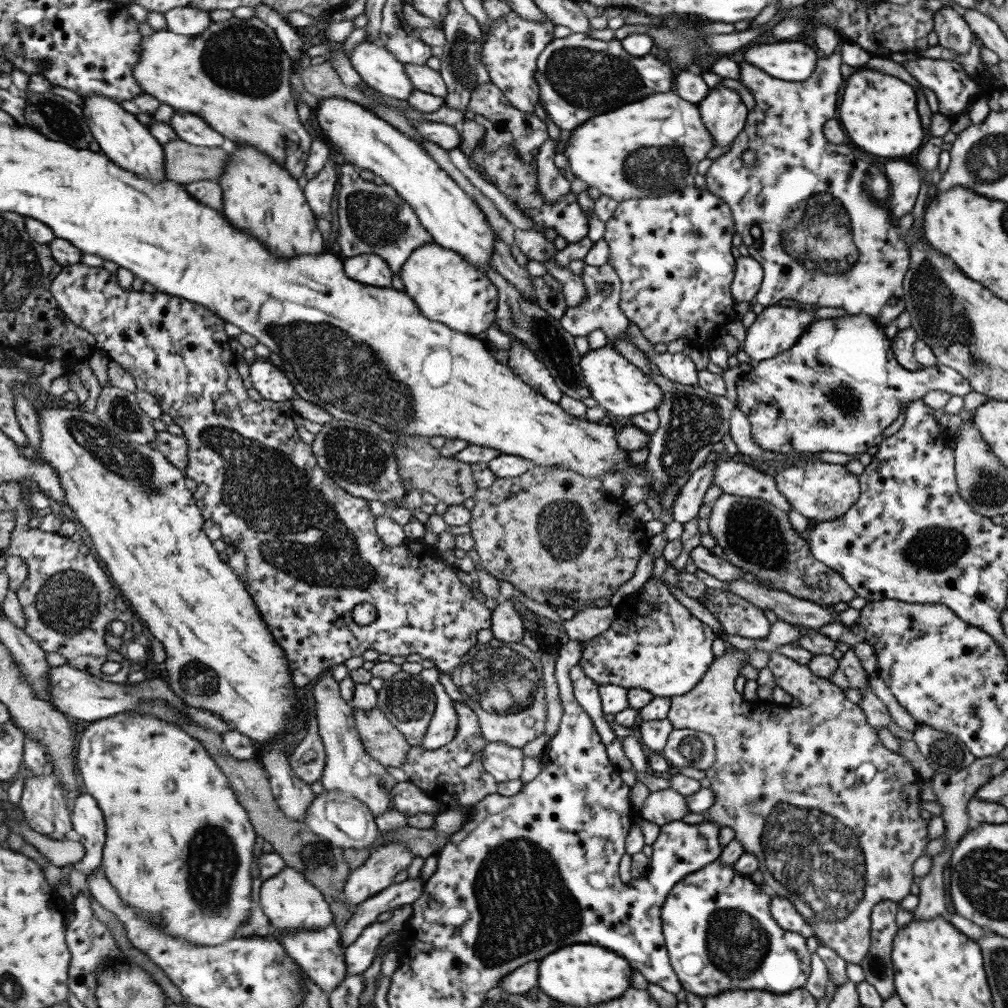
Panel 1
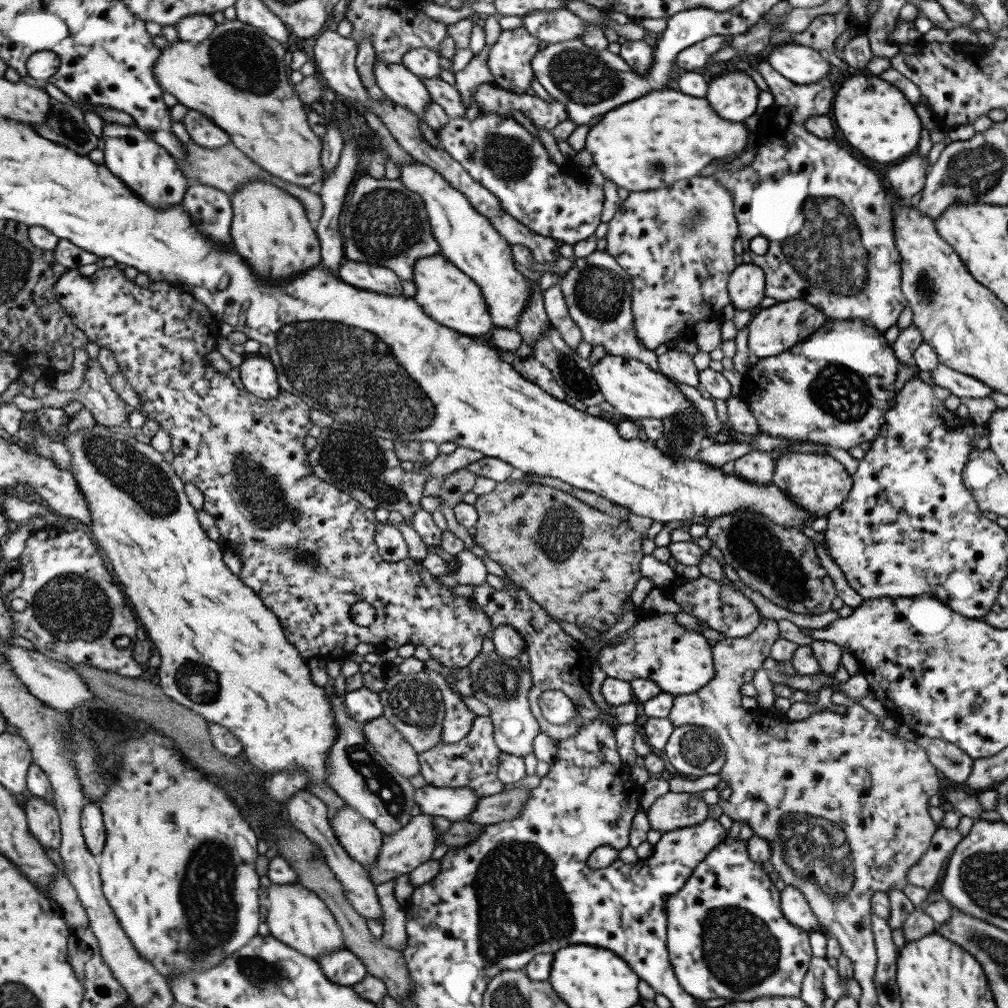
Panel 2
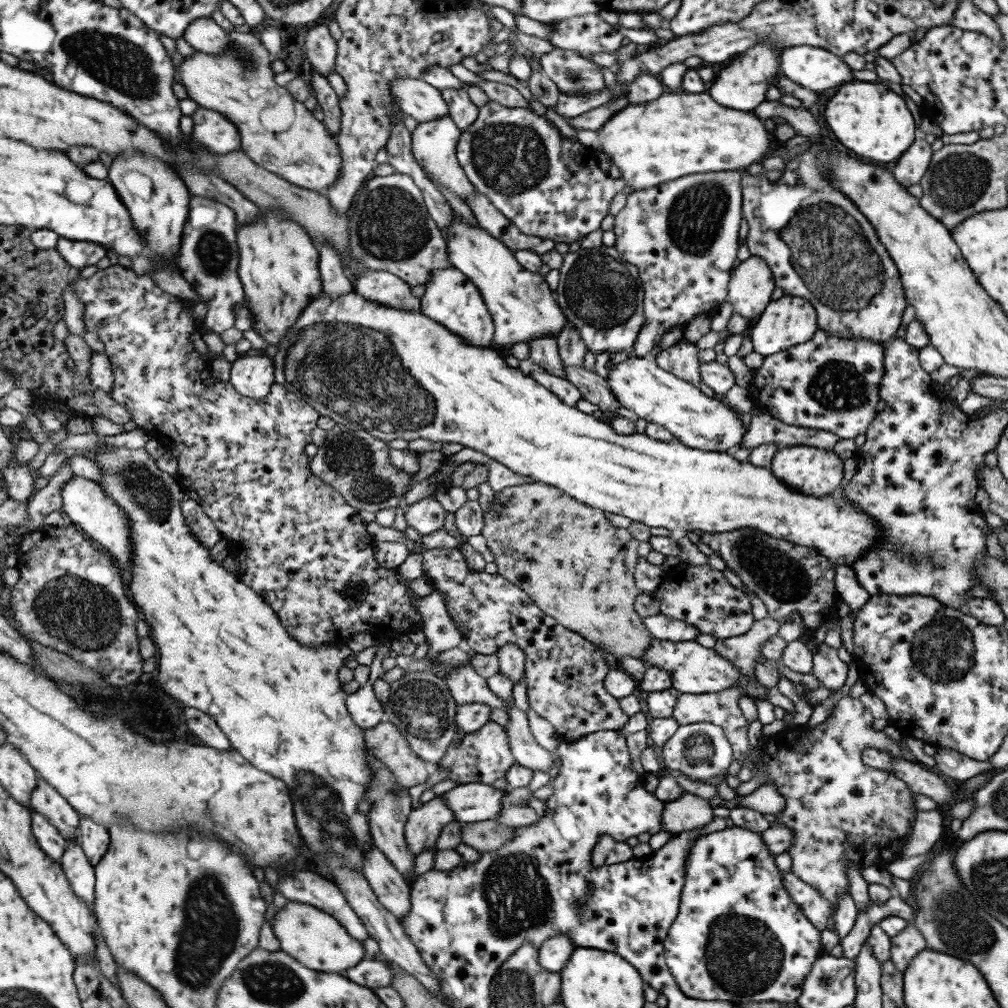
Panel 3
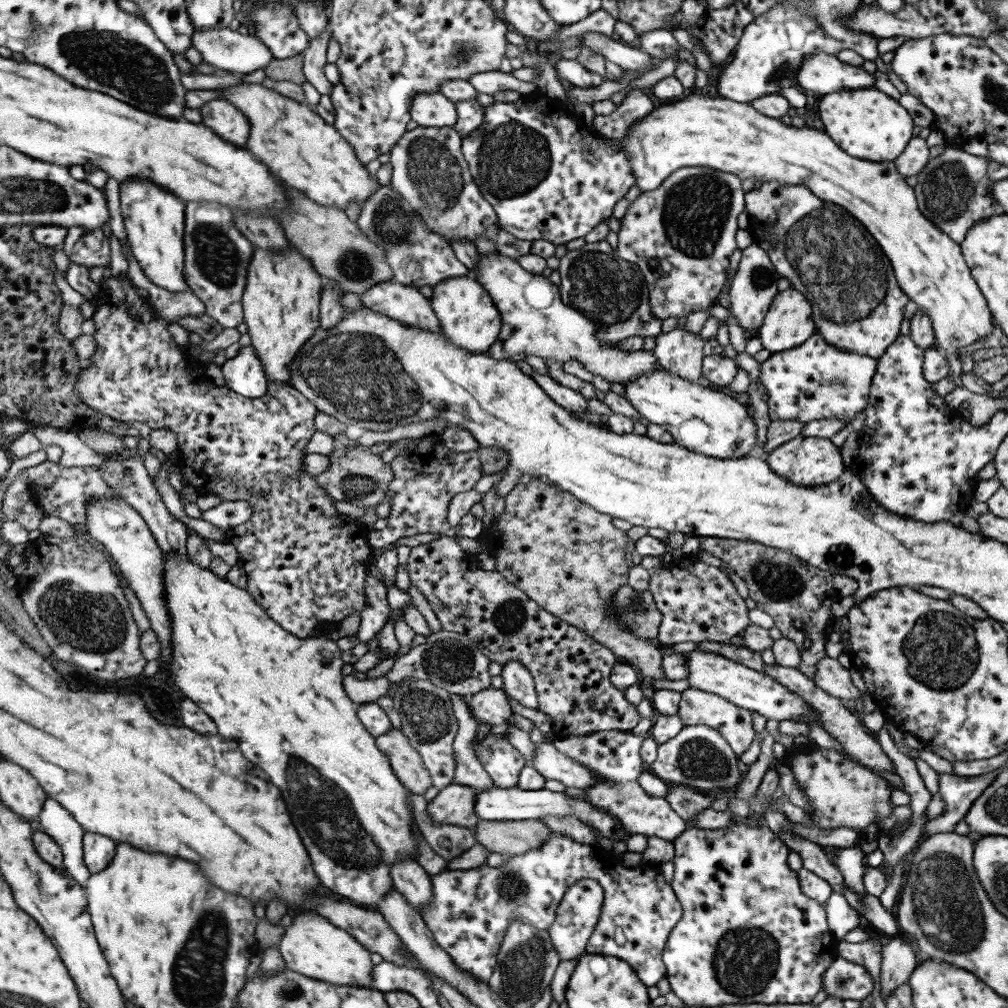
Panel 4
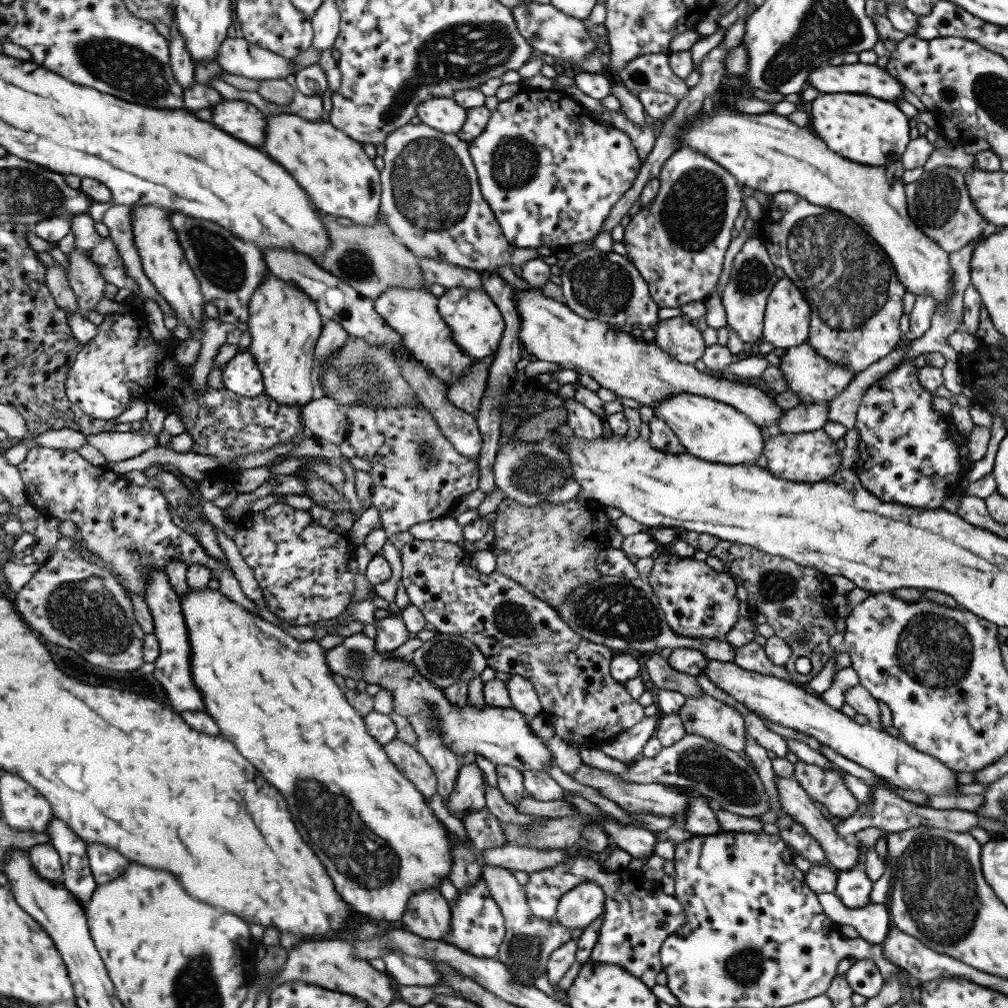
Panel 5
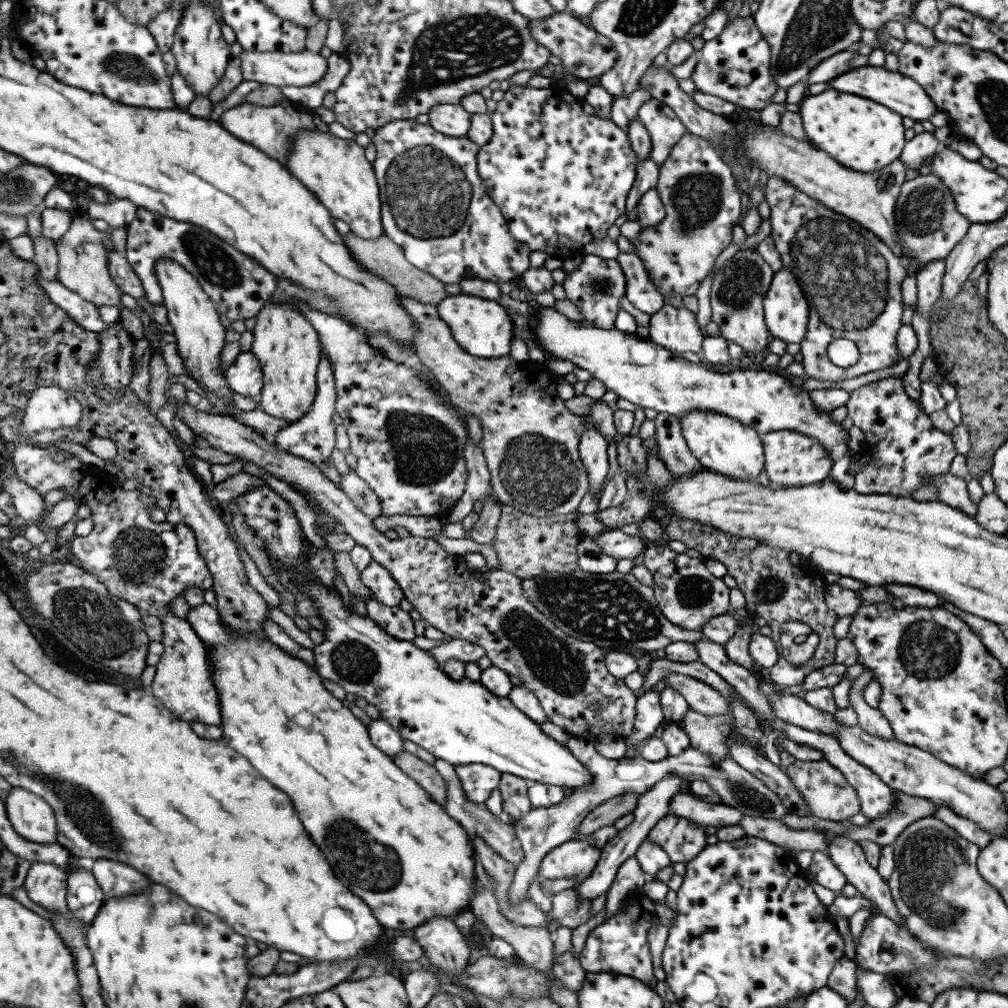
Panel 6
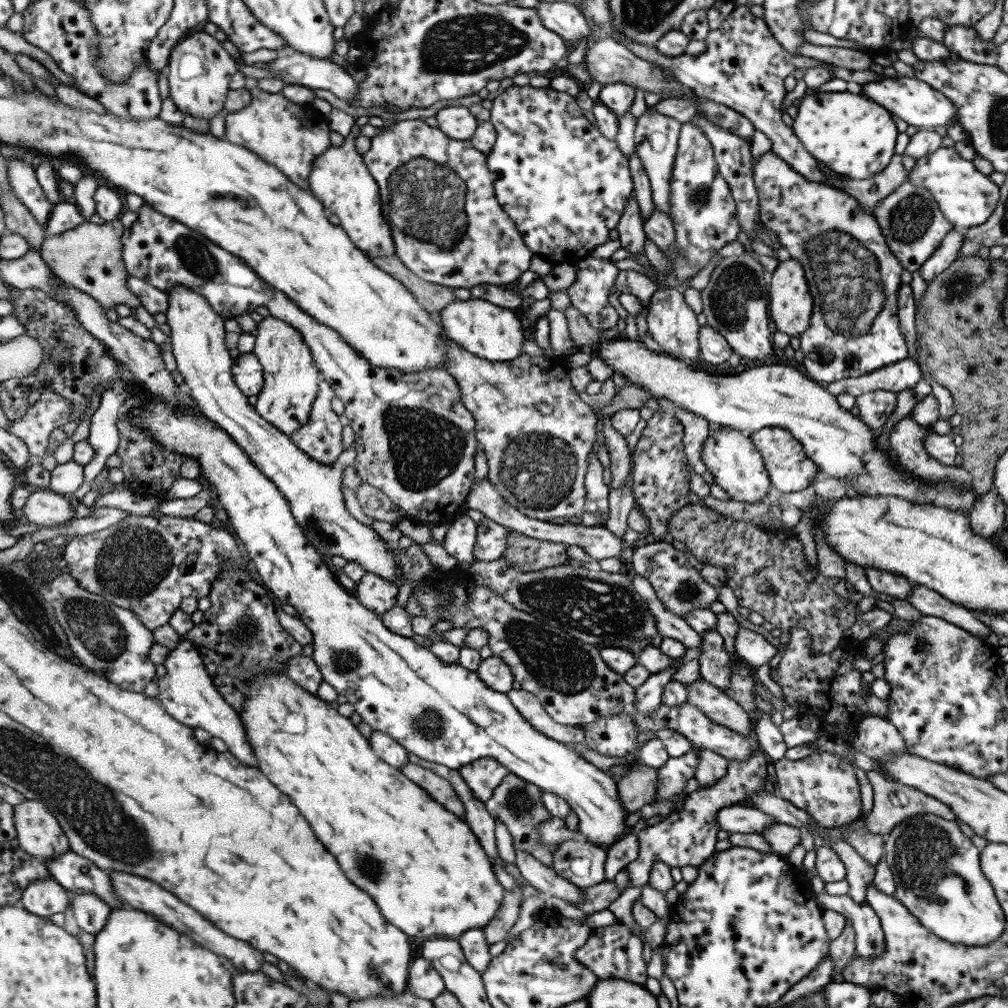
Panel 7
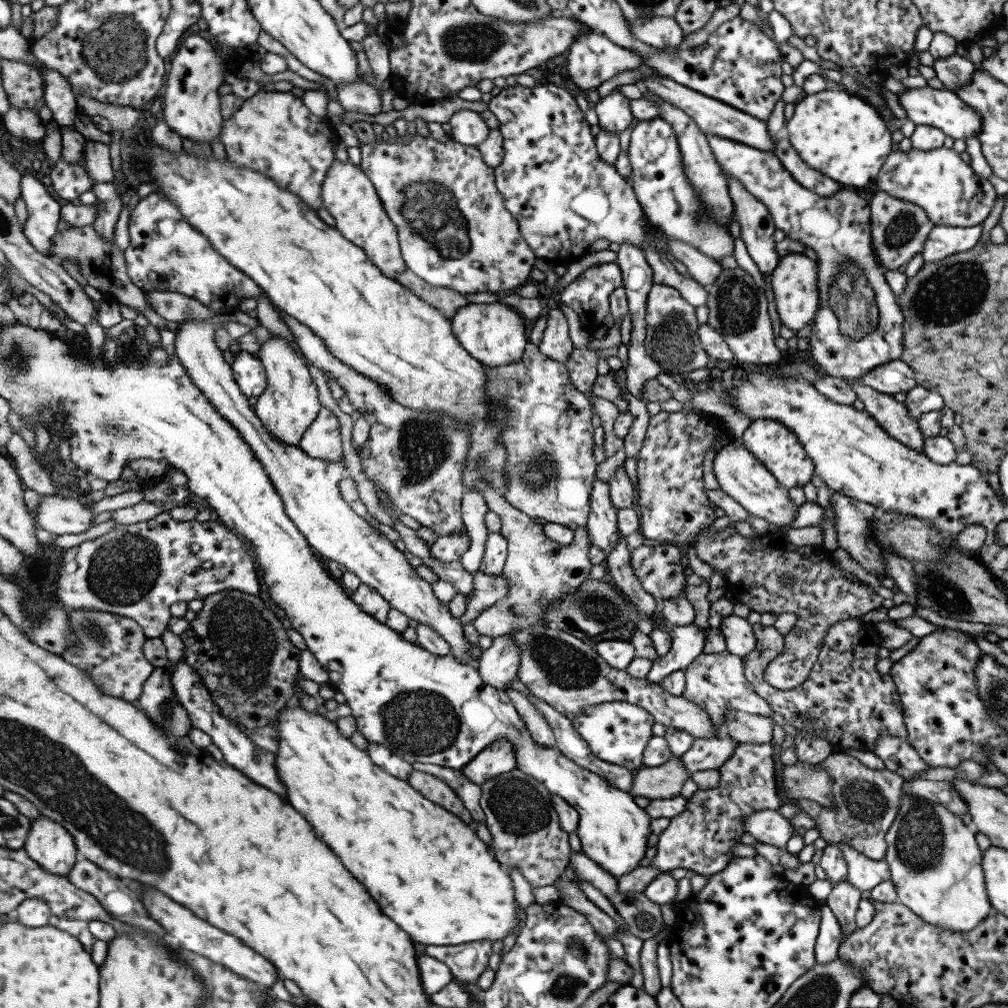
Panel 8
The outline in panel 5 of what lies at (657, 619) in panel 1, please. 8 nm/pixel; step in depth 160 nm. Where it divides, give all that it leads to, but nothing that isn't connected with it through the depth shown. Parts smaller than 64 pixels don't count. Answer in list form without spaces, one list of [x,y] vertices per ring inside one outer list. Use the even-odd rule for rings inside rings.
[[[708,660],[703,675],[716,688],[742,704],[747,711],[767,722],[797,730],[814,738],[820,745],[829,747],[843,758],[870,770],[875,776],[897,788],[918,790],[926,795],[957,793],[958,782],[954,770],[947,768],[939,760],[914,750],[897,737],[881,732],[871,725],[853,722],[840,710],[834,710],[818,700],[817,696],[807,691],[804,686],[796,687],[783,679],[739,668],[731,661]]]

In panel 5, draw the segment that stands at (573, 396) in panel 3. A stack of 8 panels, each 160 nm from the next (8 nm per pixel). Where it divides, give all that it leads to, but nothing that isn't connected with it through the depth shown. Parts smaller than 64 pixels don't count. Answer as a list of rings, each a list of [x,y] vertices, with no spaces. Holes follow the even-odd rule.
[[[562,399],[562,402],[567,411],[565,426],[572,434],[583,440],[595,440],[602,436],[603,417],[593,414],[574,399]]]

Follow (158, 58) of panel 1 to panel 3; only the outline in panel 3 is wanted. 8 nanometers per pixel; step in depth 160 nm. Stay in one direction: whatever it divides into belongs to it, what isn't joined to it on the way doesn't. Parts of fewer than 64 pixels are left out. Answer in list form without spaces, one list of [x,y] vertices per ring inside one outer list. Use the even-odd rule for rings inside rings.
[[[248,29],[231,30],[230,35],[232,44],[220,54],[207,54],[195,49],[195,53],[181,63],[177,82],[189,90],[189,96],[201,106],[223,112],[239,126],[239,132],[243,134],[243,150],[251,154],[255,162],[297,186],[327,194],[343,172],[344,158],[337,138],[331,134],[324,120],[318,119],[312,110],[305,108],[305,104],[299,102],[286,86],[279,86],[275,82],[275,72],[271,70],[274,57],[257,36]]]

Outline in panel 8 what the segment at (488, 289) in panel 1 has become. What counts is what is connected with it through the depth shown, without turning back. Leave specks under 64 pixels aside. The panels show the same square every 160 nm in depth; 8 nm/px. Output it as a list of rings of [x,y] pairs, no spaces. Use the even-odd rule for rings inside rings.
[[[497,301],[487,304],[467,303],[458,308],[450,322],[463,350],[484,366],[516,363],[522,358],[525,346],[529,343],[525,336],[524,319],[517,311]]]

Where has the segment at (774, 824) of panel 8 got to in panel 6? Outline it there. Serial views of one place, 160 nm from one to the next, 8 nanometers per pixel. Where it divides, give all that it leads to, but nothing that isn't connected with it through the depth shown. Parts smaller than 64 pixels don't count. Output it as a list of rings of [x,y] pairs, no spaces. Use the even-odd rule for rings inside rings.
[[[681,792],[671,799],[668,811],[671,816],[717,828],[737,825],[742,818],[741,812],[731,806]]]

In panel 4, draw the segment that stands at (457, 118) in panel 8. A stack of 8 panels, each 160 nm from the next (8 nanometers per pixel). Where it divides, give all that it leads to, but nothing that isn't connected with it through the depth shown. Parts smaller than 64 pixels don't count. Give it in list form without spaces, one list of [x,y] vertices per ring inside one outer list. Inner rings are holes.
[[[441,92],[417,94],[411,110],[412,120],[426,127],[452,127],[457,118],[454,104]]]

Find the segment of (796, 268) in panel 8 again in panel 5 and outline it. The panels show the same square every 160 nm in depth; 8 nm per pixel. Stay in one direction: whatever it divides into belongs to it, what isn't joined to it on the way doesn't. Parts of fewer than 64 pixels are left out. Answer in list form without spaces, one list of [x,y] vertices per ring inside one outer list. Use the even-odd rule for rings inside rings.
[[[785,278],[778,279],[768,294],[762,318],[761,342],[771,344],[773,348],[787,350],[804,344],[809,337],[809,306],[798,286]]]

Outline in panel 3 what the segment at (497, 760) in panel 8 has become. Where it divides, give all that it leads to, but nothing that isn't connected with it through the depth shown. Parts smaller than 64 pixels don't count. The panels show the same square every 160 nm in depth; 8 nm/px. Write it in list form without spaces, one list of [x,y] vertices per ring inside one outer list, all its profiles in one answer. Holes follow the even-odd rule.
[[[436,795],[430,801],[420,804],[410,815],[406,839],[416,858],[418,854],[429,849],[438,851],[438,838],[445,826],[454,822],[454,814],[448,807],[447,799],[443,795]]]

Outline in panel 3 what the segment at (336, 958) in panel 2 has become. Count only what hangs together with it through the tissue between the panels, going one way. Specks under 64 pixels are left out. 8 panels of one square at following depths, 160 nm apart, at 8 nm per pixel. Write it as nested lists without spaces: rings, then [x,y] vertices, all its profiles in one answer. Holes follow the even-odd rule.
[[[371,959],[363,960],[355,968],[346,970],[343,975],[353,982],[358,982],[361,986],[375,989],[391,985],[395,973],[389,964]]]

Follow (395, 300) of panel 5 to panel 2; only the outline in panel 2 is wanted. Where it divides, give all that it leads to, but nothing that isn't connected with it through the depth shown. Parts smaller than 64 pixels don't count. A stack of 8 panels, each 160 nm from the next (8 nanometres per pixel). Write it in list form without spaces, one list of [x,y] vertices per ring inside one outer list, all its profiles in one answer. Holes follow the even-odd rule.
[[[345,260],[339,269],[339,276],[345,283],[350,283],[351,286],[359,287],[361,290],[391,295],[403,294],[403,284],[399,276],[385,266]]]

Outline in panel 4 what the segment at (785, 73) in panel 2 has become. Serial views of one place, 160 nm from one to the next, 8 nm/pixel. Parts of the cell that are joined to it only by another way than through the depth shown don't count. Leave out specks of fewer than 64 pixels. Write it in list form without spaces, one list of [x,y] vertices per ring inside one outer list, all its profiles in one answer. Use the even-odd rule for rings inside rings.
[[[814,52],[813,54],[806,54],[804,59],[800,62],[796,77],[796,87],[801,91],[809,90],[815,94],[829,94],[835,90],[843,90],[843,88],[873,88],[873,74],[869,74],[863,70],[861,66],[851,66],[847,63],[841,62],[836,55],[825,54],[824,52]]]

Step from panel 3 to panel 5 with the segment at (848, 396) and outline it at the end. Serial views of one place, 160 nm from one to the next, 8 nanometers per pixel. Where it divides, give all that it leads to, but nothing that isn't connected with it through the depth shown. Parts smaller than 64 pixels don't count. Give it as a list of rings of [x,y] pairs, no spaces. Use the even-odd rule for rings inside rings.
[[[807,342],[785,350],[785,353],[779,358],[780,363],[777,368],[781,370],[783,378],[787,381],[787,390],[797,396],[799,403],[807,403],[808,405],[822,402],[829,404],[830,400],[837,396],[857,373],[848,370],[846,366],[819,357]]]

